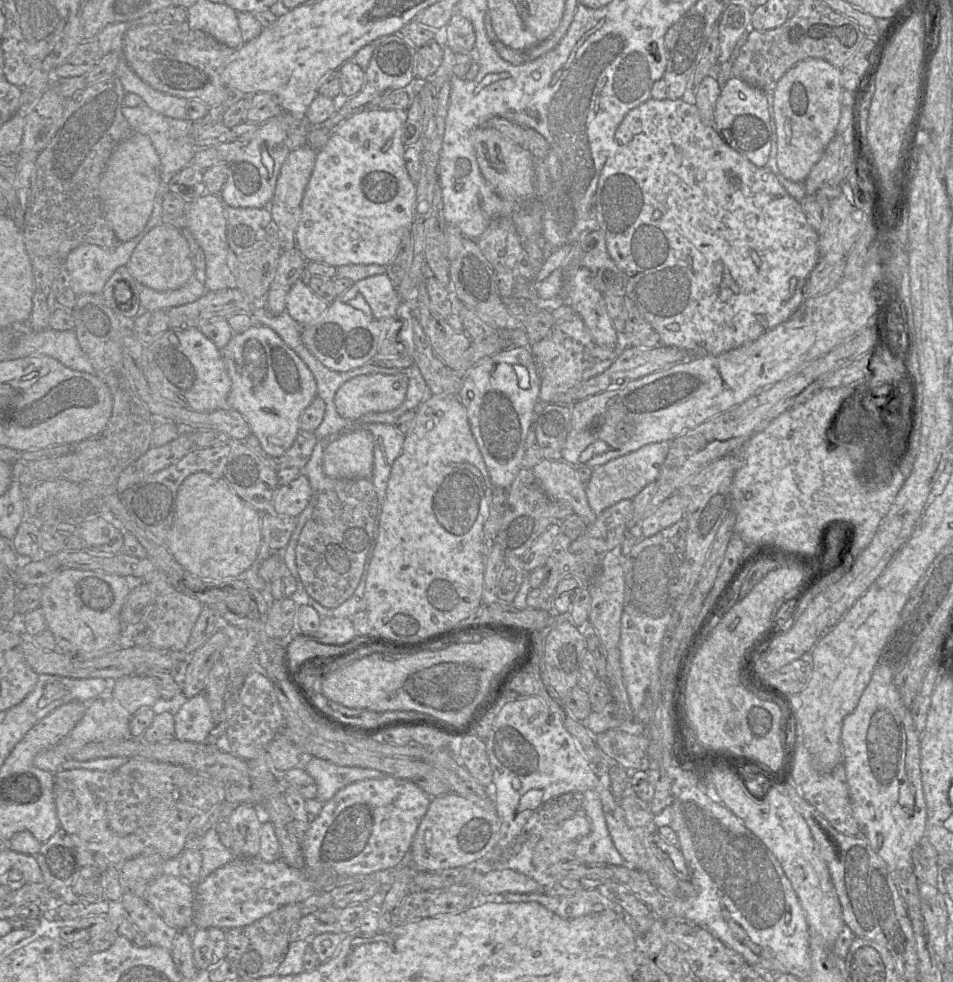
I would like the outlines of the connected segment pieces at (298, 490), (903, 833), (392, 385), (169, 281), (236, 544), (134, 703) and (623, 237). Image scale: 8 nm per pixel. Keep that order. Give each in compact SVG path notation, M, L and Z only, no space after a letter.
M305 475L280 486L273 496L271 515L297 517L310 503L313 490Z
M877 665L875 668L858 705L843 721L841 747L853 815L861 828L862 836L887 864L905 901L913 927L910 910L921 910L921 899L919 883L911 863L911 852L924 839L927 807L921 777L919 733L910 710L902 701L890 667Z
M368 374L352 378L336 392L337 412L347 420L357 420L374 412L389 412L402 404L408 388L404 374Z
M167 224L156 226L145 235L126 266L139 283L156 291L178 289L196 275L192 253L185 236L181 230Z
M204 472L188 476L177 492L168 551L189 573L201 579L234 578L256 560L263 542L263 514L243 501L223 478Z
M130 675L115 680L111 695L130 715L142 707L151 708L160 698L155 682L147 675Z
M649 98L625 115L615 131L612 150L599 174L592 216L604 233L610 257L625 275L625 303L626 300L633 303L640 316L659 334L662 346L685 349L693 357L722 354L786 321L804 301L803 288L819 260L818 234L808 223L801 203L784 189L766 166L755 166L730 147L714 127L702 120L697 106L682 99Z

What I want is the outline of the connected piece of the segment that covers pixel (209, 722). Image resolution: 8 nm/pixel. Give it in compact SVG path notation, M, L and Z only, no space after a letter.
M204 694L187 699L174 715L174 724L175 739L184 742L207 742L213 728L213 714Z

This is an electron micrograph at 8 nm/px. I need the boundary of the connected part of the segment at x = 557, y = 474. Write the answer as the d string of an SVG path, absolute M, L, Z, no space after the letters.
M544 459L533 469L543 490L559 504L569 504L587 525L595 522L597 514L591 509L576 467L564 462Z

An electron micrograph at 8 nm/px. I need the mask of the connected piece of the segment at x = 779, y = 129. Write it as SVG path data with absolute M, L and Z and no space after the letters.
M819 58L798 62L778 81L773 91L776 159L779 171L786 179L805 181L836 135L842 90L840 69Z

